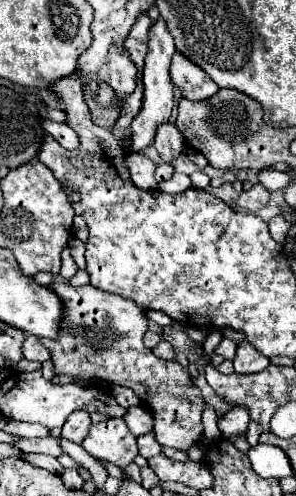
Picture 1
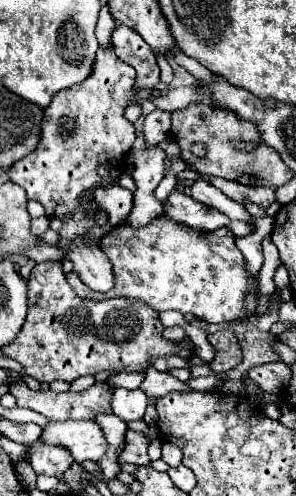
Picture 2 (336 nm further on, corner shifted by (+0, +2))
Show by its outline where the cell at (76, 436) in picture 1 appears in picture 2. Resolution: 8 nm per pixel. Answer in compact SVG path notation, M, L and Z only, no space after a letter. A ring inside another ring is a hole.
M42 439L24 445L28 449L28 461L38 475L62 475L70 463L70 451L62 445L50 445Z

